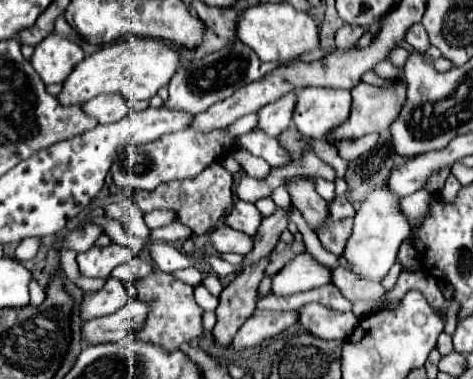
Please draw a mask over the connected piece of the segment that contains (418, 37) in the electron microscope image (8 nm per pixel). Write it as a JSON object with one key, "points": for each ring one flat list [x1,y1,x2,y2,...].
{"points":[[415,22,407,34,405,34,405,42,411,46,411,48,417,48,419,52,425,52,427,46,429,46,429,40,427,40,427,32,423,28,421,22]]}

